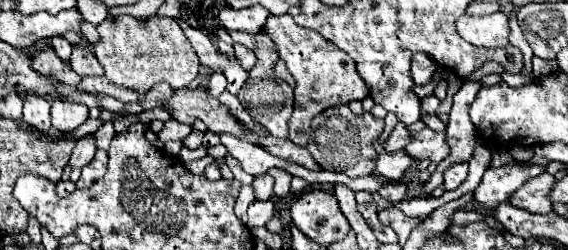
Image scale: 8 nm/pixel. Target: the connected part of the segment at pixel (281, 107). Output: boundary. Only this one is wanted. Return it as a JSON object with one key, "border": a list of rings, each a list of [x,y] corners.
{"border":[[[230,32],[230,36],[232,36],[234,42],[250,48],[256,54],[256,64],[248,70],[246,86],[242,86],[242,90],[238,92],[240,104],[246,106],[246,110],[250,110],[250,112],[274,110],[274,116],[254,116],[254,122],[264,126],[276,138],[288,138],[288,118],[290,118],[292,106],[294,106],[294,92],[292,92],[292,88],[282,78],[272,74],[272,54],[278,54],[278,52],[274,50],[270,38],[266,38],[266,34],[262,34],[262,32],[258,32],[258,34]]]}

